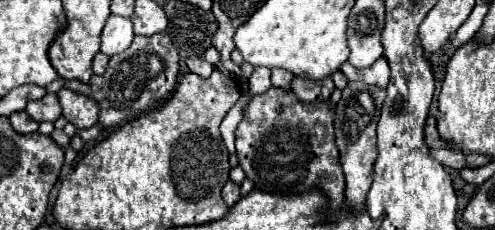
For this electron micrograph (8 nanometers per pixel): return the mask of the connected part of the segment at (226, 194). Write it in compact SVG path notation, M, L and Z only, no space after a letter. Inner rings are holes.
M228 181L228 183L222 187L222 197L224 197L226 205L232 207L232 205L240 199L240 185L236 185L234 181Z

